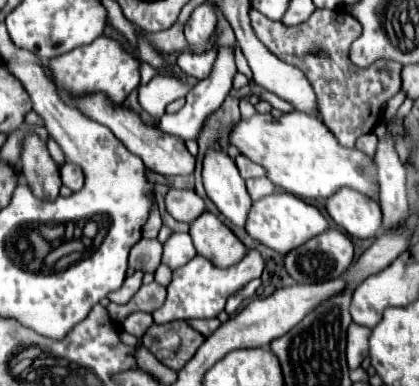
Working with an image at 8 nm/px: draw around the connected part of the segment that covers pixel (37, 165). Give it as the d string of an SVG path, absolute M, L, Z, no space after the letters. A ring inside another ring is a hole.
M27 134L21 154L21 172L39 200L55 200L59 196L61 178L59 168L47 152L47 146L35 136Z

